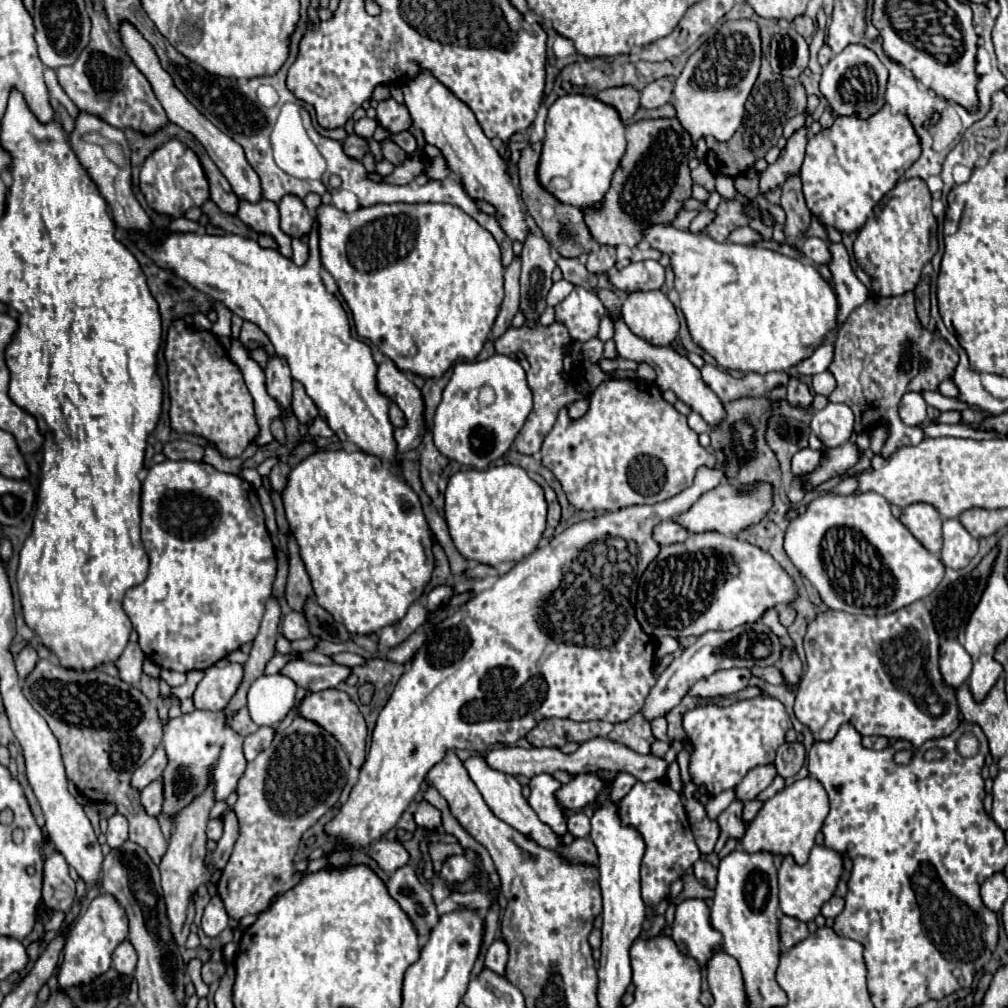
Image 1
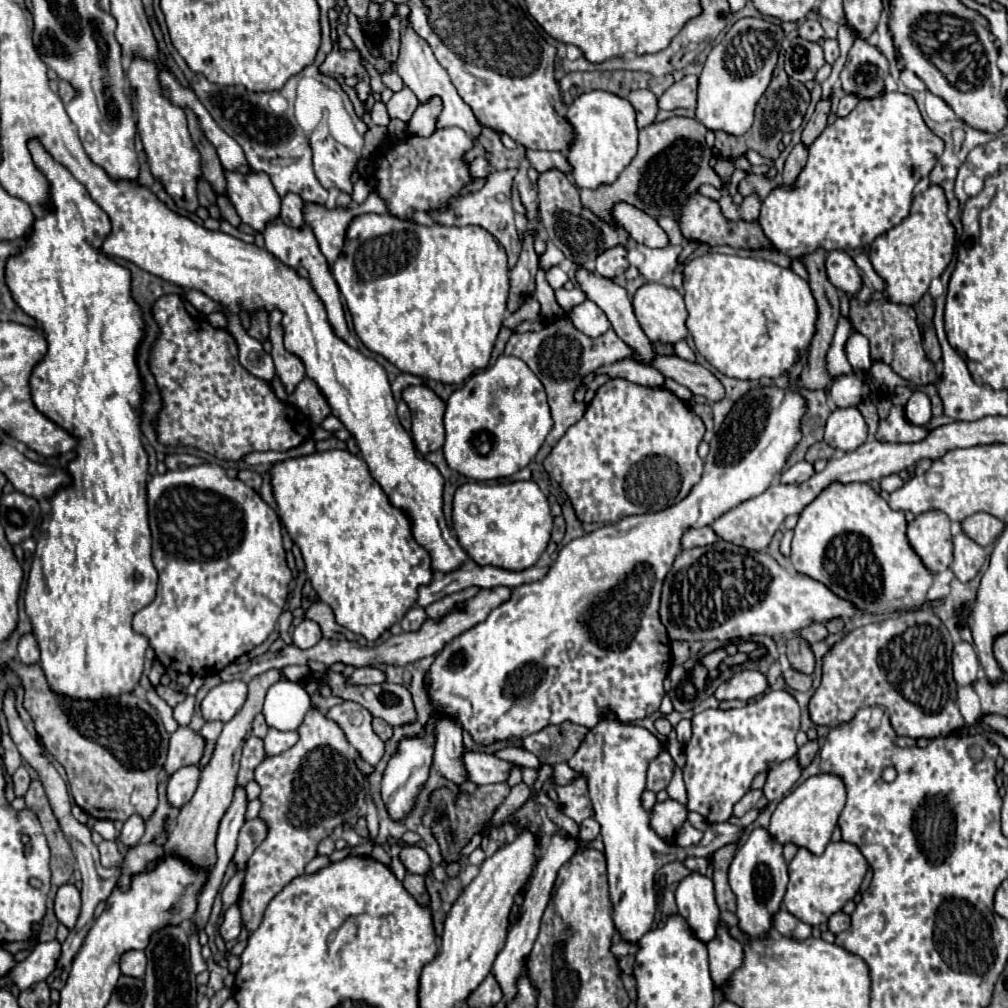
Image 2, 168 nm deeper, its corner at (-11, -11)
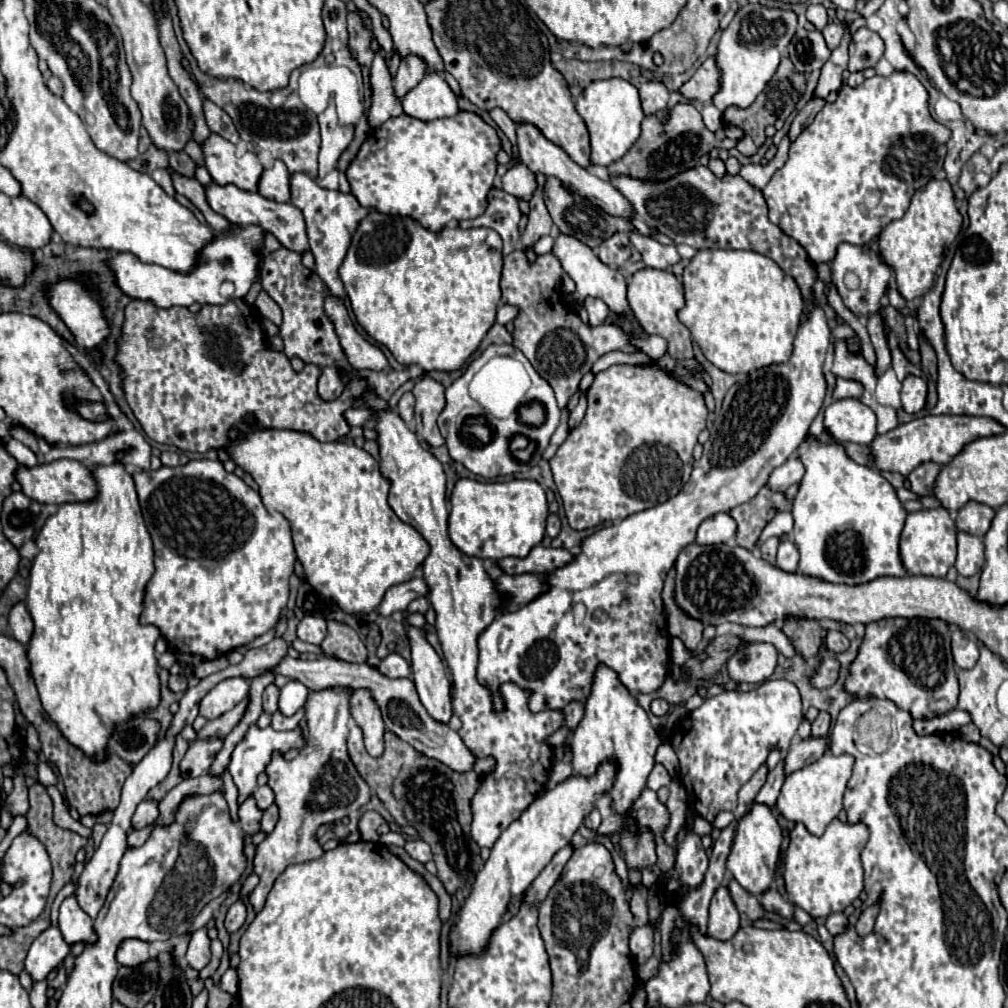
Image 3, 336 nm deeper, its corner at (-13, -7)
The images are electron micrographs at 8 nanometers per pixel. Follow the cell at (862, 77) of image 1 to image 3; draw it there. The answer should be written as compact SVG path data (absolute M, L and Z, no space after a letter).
M859 28L849 44L849 72L875 68L883 58L883 42L879 34Z

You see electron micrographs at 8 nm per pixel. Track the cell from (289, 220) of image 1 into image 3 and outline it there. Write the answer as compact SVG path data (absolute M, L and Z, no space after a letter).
M275 162L271 168L265 170L259 182L259 194L273 202L291 202L289 172L285 170L283 162Z

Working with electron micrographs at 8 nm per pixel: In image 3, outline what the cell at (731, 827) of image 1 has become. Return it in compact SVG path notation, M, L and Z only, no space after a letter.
M763 764L763 766L753 774L753 778L739 790L739 804L741 804L741 806L747 806L749 802L753 802L753 798L757 796L757 792L761 790L761 786L765 784L765 778L767 778L767 766Z

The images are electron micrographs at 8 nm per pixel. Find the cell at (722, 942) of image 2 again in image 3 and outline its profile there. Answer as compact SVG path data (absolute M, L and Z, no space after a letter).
M719 886L709 906L709 932L707 934L715 940L727 942L737 934L739 928L741 928L739 914L737 914L737 908L733 906L729 890L727 886Z

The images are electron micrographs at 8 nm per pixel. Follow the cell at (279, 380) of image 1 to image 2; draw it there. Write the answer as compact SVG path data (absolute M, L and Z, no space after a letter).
M271 310L271 314L269 314L269 340L273 344L271 356L273 356L275 370L283 382L285 390L291 394L295 390L295 386L305 378L305 366L303 366L303 362L299 362L299 358L295 358L295 354L285 350L283 326L279 326L281 318L283 318L283 314L279 314L279 310Z

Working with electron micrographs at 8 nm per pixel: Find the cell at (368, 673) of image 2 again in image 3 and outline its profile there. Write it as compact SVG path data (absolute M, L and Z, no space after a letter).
M389 654L387 658L383 658L377 666L377 670L387 676L387 678L403 678L403 676L411 676L411 668L409 664L399 656L399 654Z

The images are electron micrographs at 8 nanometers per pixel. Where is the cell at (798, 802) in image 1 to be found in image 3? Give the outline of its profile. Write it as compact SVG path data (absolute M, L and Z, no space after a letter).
M825 752L817 762L785 778L785 784L777 798L777 814L781 814L789 822L801 822L811 834L821 836L825 828L831 824L831 820L837 818L837 814L843 808L841 802L847 780L851 778L851 768L853 768L853 756L849 754L833 756L831 752Z

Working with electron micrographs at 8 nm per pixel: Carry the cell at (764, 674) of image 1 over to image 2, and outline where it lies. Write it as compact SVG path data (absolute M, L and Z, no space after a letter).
M791 666L783 670L783 678L787 680L787 684L789 684L793 690L799 690L799 692L809 690L811 684L813 684L813 676L803 674L803 672L797 672L797 670L793 670Z

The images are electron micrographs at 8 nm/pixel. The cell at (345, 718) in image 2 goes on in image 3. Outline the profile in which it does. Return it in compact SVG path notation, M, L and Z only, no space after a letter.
M357 690L349 698L349 710L357 726L363 730L365 736L365 748L371 756L381 756L383 754L383 732L385 724L379 718L379 710L367 690Z

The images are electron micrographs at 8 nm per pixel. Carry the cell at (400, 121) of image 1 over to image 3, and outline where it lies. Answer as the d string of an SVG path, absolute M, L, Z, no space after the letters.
M417 56L403 58L401 66L397 70L397 76L393 80L395 96L399 100L403 100L407 96L407 92L423 80L423 76L425 76L425 62L421 62L421 58L417 58Z

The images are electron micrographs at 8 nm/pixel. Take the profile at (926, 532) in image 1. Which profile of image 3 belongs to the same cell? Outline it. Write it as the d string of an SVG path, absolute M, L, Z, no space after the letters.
M931 508L931 510L919 510L911 512L905 520L905 528L901 532L901 560L909 574L915 576L933 576L933 578L945 578L947 570L955 562L957 554L957 542L955 542L955 522L951 520L949 512L945 508Z

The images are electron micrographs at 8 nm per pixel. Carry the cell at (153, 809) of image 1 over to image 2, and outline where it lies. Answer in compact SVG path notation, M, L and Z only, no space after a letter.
M191 764L191 766L183 766L183 770L177 770L167 784L167 798L171 806L181 808L183 804L187 804L191 800L191 796L197 790L199 784L199 776L201 776L201 766L199 764Z

